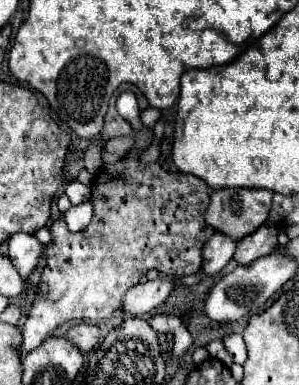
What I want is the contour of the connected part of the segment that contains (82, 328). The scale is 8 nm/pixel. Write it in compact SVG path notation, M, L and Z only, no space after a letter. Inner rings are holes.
M78 324L66 332L66 338L76 344L80 352L90 352L100 340L100 328L94 324Z

